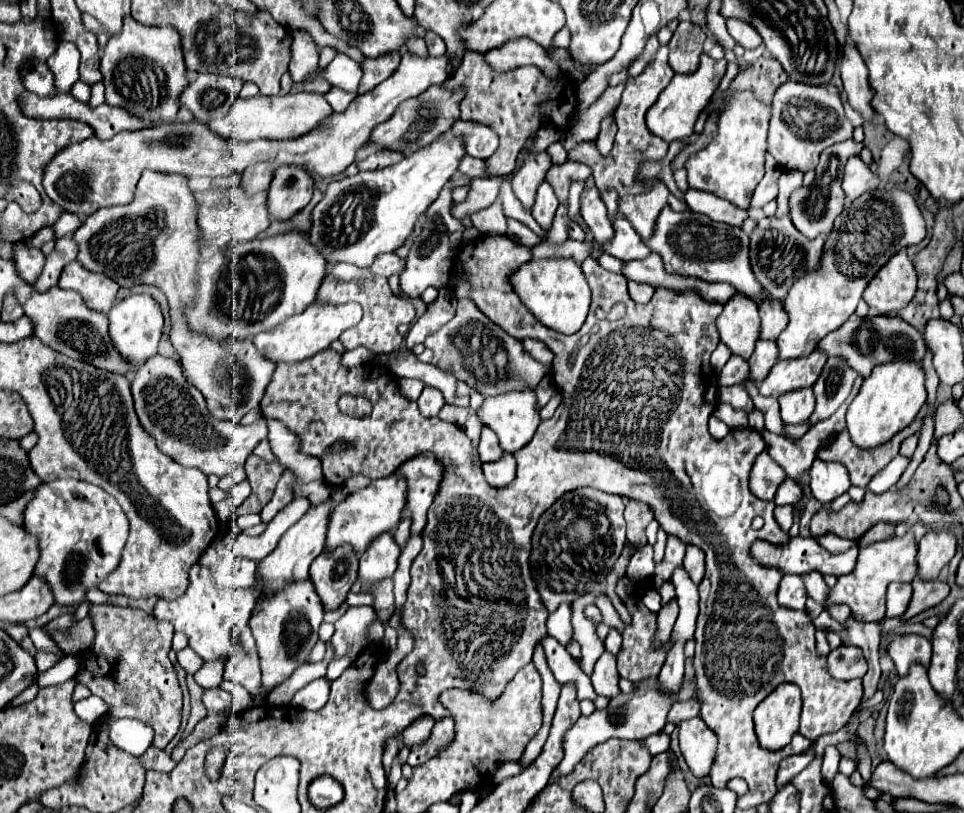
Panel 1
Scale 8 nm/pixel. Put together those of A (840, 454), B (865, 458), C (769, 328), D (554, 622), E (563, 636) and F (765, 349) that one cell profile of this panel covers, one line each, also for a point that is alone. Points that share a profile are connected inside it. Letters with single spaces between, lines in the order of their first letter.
A B
C
D E
F

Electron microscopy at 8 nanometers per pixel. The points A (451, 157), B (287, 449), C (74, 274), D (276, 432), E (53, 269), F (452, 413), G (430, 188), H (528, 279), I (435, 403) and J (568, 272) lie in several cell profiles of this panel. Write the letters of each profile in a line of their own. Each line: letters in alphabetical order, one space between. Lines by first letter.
A G
B D
C
E
F
H J
I

